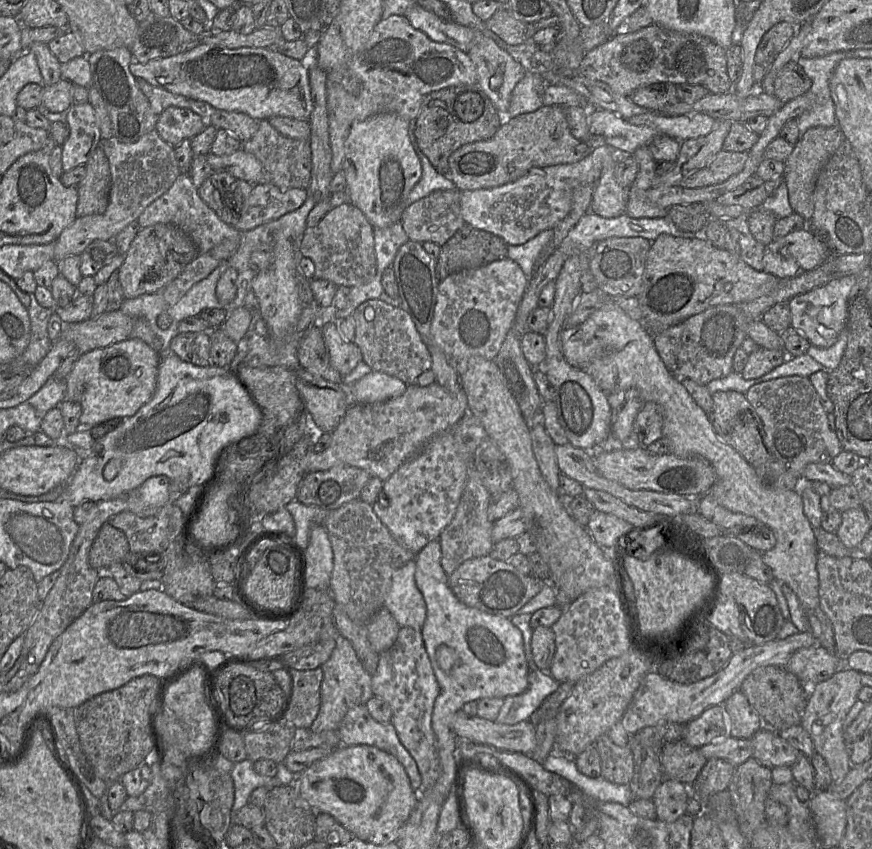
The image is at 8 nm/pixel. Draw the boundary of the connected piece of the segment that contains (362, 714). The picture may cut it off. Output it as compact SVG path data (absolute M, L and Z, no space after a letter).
M365 705L351 708L343 718L338 733L341 746L369 745L393 755L404 767L412 789L418 793L421 775L418 766L400 742L391 723L381 724L369 714Z

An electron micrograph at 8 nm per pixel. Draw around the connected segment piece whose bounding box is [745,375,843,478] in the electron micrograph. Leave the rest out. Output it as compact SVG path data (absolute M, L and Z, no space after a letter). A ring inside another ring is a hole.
M793 375L761 382L750 387L745 396L762 420L765 447L795 477L802 478L808 464L831 463L843 451L836 432L829 427L827 412L809 377Z

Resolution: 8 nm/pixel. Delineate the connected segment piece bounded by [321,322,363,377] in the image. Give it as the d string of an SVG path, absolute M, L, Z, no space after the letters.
M336 322L325 324L321 333L328 350L331 366L342 377L347 376L363 360L361 351L353 342L344 340L337 329Z

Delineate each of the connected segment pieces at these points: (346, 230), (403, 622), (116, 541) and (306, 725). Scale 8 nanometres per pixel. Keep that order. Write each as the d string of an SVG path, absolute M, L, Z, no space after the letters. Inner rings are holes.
M350 202L332 208L316 226L307 227L299 251L314 263L314 278L331 281L337 287L367 284L377 272L373 227Z
M411 560L394 572L383 607L389 610L400 627L421 630L427 609L415 583L415 570L415 560Z
M108 522L100 528L89 551L89 564L99 572L106 571L112 564L122 563L130 553L125 534Z
M321 667L314 670L288 669L292 677L292 693L285 721L295 728L310 729L316 719L321 703Z

